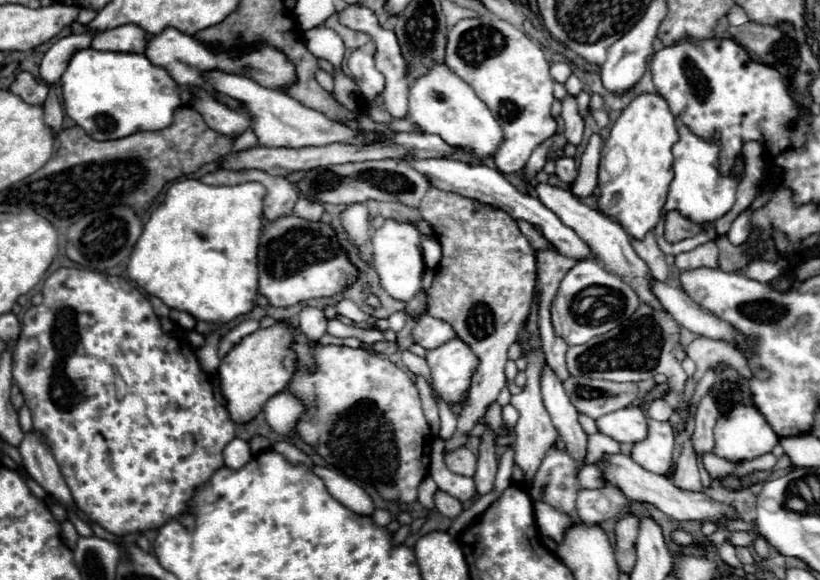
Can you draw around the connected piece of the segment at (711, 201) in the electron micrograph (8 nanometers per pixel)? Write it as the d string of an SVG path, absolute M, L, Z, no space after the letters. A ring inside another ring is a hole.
M679 125L679 141L673 147L673 157L675 157L673 173L675 173L675 177L669 185L669 195L667 195L667 203L663 207L663 213L677 209L685 219L689 219L693 223L701 223L703 229L695 237L683 239L679 243L667 243L663 237L663 223L659 223L655 227L655 237L657 237L659 249L665 255L679 255L683 251L691 251L691 249L695 249L707 241L717 239L713 223L733 207L735 189L737 189L741 173L743 173L743 161L737 159L733 165L733 173L729 177L721 177L719 175L719 153L721 153L721 145L719 145L719 133L717 131L713 133L713 137L709 141L703 141L699 135L691 133L691 129L687 129L687 125Z

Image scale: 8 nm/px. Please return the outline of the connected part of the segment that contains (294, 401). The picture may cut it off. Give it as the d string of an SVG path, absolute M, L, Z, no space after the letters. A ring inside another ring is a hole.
M281 391L277 395L273 395L267 403L265 403L265 417L267 423L271 425L271 429L275 433L281 435L295 435L295 425L301 419L305 407L303 403L289 391Z

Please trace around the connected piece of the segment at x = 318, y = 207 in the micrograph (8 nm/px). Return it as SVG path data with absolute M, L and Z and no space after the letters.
M301 197L301 199L295 203L293 215L295 215L295 217L303 217L303 219L307 219L307 221L319 221L321 215L323 215L323 205L321 205L319 201L309 201L309 199Z

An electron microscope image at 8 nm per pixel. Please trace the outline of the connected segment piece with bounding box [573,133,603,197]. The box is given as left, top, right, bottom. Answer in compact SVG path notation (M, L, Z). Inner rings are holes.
M593 133L589 143L587 143L587 149L585 149L585 153L581 157L579 175L577 175L575 183L573 183L573 193L577 197L589 197L597 187L597 171L599 171L601 147L603 147L601 135Z

